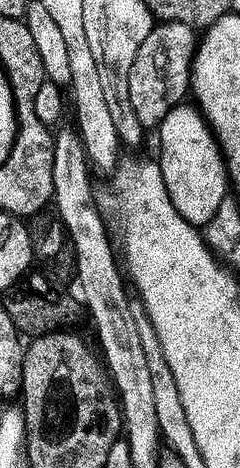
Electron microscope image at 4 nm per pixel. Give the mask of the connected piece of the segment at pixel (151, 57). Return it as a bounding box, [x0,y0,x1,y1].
[129,22,197,129]

